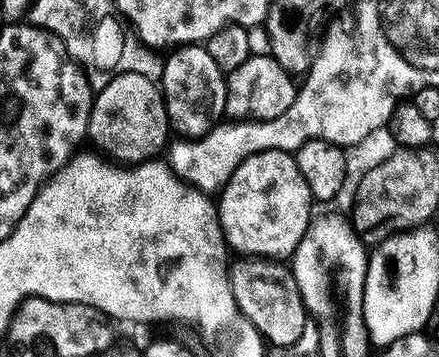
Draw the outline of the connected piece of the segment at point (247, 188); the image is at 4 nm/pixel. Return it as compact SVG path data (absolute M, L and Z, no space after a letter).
M266 150L248 156L234 170L218 196L224 243L244 258L291 257L313 219L312 207L310 186L306 186L306 178L302 178L293 153Z

